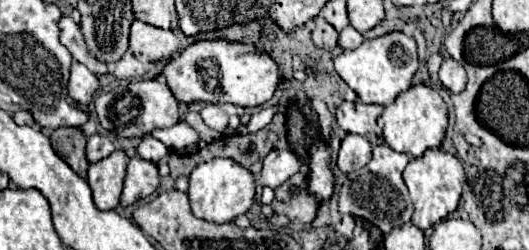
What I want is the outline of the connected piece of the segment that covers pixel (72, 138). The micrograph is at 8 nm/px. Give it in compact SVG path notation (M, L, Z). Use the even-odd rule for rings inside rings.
M57 128L51 134L51 144L55 148L55 152L79 174L79 176L87 176L87 158L85 158L85 144L87 138L83 134L81 128Z

